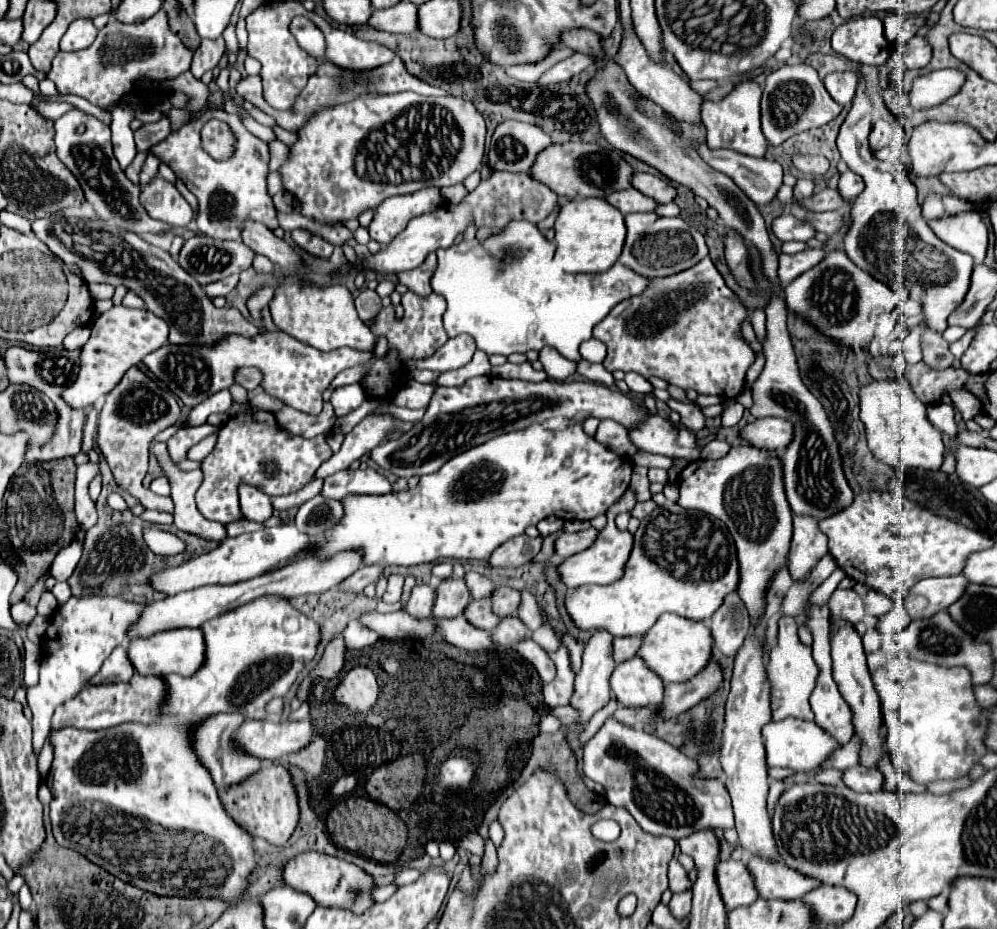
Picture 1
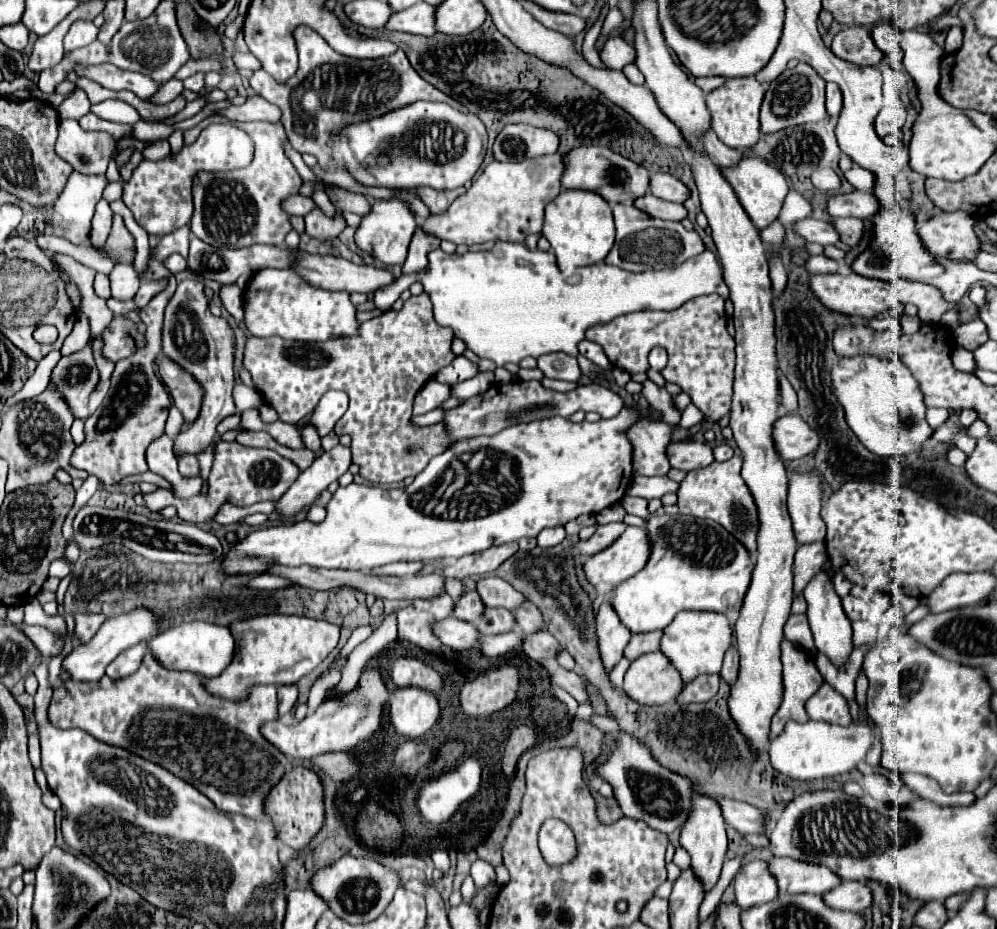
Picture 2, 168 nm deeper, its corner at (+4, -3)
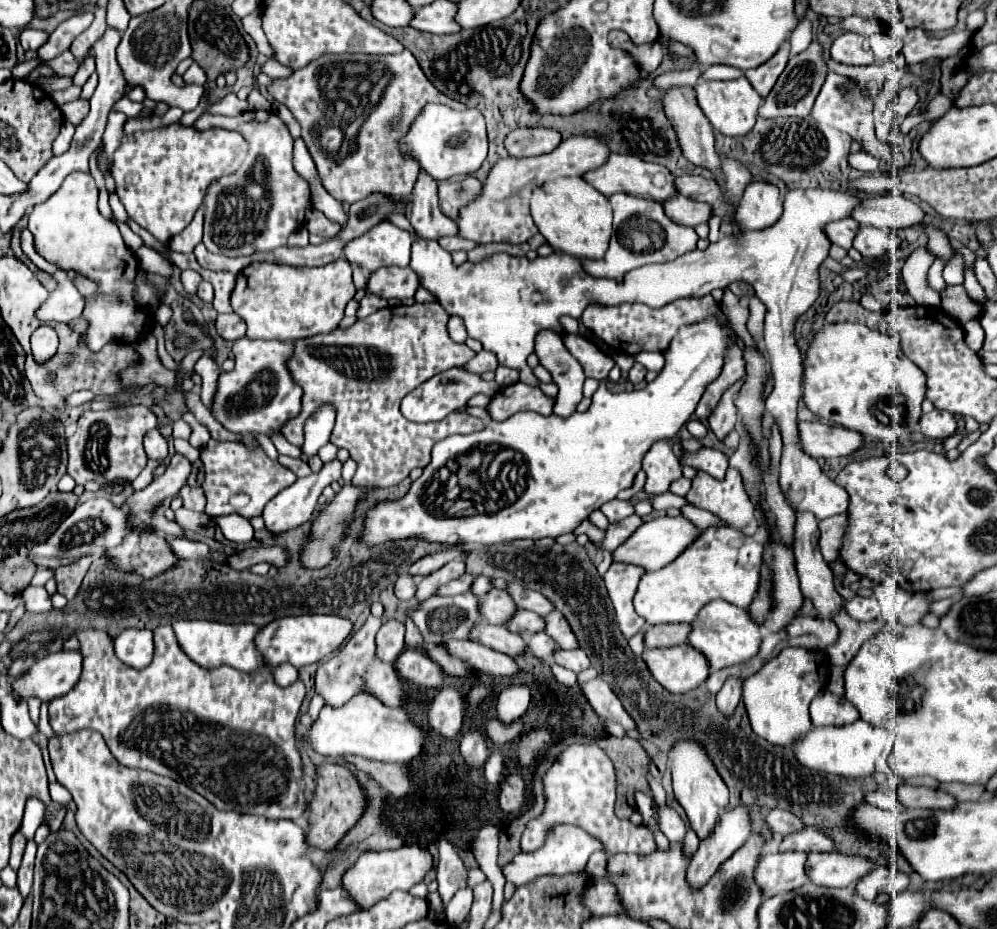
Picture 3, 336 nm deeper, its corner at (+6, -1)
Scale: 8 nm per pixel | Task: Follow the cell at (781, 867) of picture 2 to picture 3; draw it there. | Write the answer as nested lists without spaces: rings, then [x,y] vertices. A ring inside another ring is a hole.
[[[807,854],[807,878],[823,888],[847,888],[873,868],[871,860],[845,854]]]

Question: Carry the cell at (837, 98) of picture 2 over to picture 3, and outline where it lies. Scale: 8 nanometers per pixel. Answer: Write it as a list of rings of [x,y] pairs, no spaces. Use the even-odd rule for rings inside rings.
[[[829,72],[827,74],[827,80],[815,100],[815,106],[813,106],[813,112],[811,116],[819,122],[825,122],[833,128],[839,128],[841,132],[847,132],[853,140],[861,142],[861,150],[865,150],[867,154],[873,154],[875,158],[879,158],[887,168],[893,166],[895,158],[893,158],[893,150],[887,142],[879,142],[875,138],[875,132],[873,132],[873,116],[871,116],[871,110],[873,110],[873,102],[869,100],[869,108],[867,108],[867,102],[863,100],[859,88],[851,82],[851,80],[845,80],[843,76],[835,76],[835,72]]]

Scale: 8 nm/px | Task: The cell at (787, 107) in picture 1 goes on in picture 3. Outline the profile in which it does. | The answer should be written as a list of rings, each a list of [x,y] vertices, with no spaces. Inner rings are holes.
[[[817,40],[811,42],[811,46],[797,54],[791,56],[787,62],[787,68],[783,70],[783,74],[779,76],[779,80],[775,82],[773,90],[769,92],[769,96],[765,98],[763,106],[759,108],[759,116],[761,118],[779,118],[779,116],[809,116],[815,104],[815,98],[819,94],[819,88],[823,86],[823,80],[827,76],[827,66],[821,54],[821,46]]]

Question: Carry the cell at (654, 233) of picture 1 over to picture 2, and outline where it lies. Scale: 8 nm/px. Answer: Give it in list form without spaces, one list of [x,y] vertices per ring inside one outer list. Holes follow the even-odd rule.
[[[615,204],[613,206],[615,216],[615,228],[617,238],[611,248],[611,252],[605,258],[605,264],[619,266],[629,272],[637,270],[661,270],[669,266],[677,266],[705,250],[703,240],[697,232],[689,232],[679,222],[665,222],[659,218],[653,218],[641,210],[637,210],[633,204]]]

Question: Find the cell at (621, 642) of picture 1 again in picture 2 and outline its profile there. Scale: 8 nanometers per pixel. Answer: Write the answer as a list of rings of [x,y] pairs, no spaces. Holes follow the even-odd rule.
[[[655,630],[655,632],[645,632],[645,634],[633,634],[629,646],[625,648],[625,658],[629,660],[635,660],[643,654],[649,654],[649,652],[657,652],[659,650],[659,642],[661,642],[661,630]]]

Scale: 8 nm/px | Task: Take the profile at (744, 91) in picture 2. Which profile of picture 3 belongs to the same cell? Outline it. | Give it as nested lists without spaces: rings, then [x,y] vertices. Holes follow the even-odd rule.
[[[741,76],[737,80],[727,80],[727,82],[715,82],[715,80],[699,80],[695,84],[697,92],[697,102],[703,110],[703,114],[709,118],[711,126],[721,132],[723,136],[745,136],[751,132],[757,120],[757,110],[763,102],[763,98],[757,94],[757,90],[751,86],[751,82]]]

